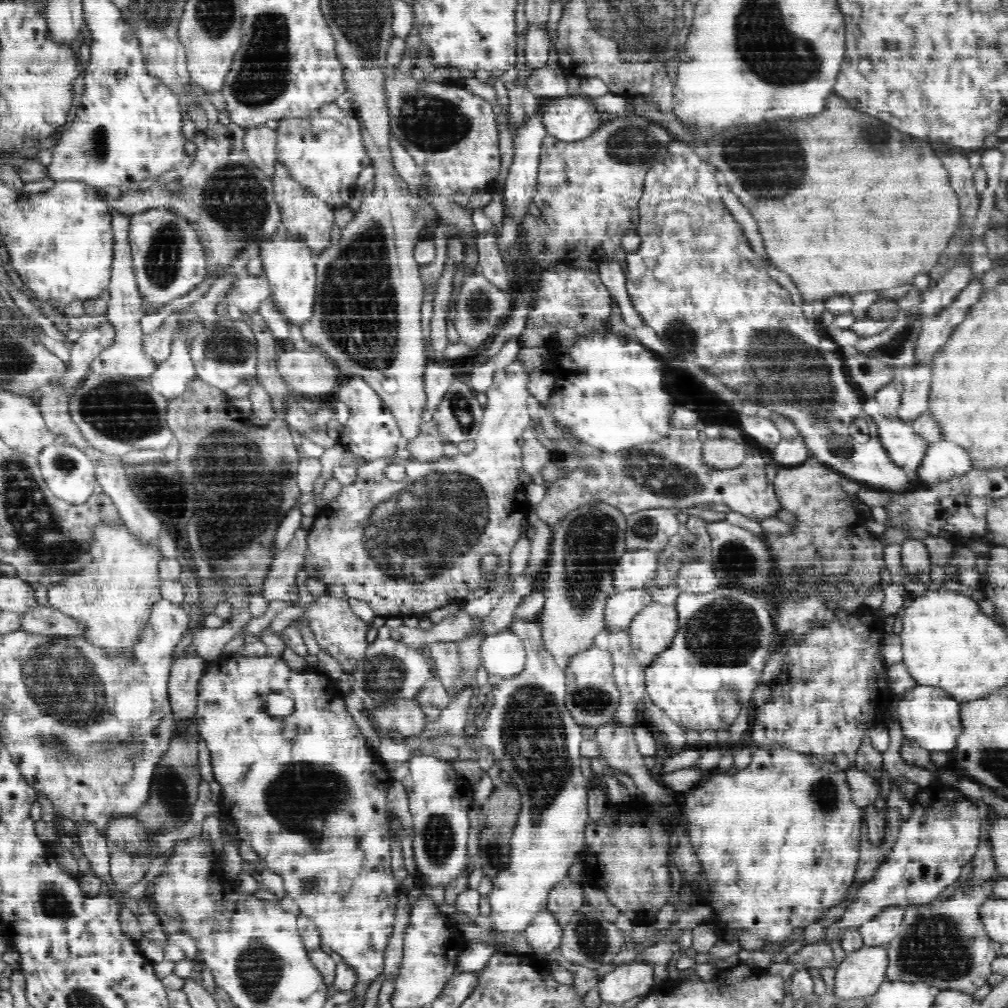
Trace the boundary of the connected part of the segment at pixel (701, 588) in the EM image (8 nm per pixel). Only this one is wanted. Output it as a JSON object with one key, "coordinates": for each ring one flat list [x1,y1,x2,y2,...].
{"coordinates":[[709,557,695,559,684,565,678,571,674,580,681,592,706,593,721,587,715,579,714,567,711,566]]}

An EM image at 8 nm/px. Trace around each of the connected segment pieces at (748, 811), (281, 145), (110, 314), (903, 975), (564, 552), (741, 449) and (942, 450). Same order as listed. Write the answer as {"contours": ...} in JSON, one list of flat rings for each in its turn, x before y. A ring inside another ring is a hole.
{"contours":[[[754,748,750,764,738,769,738,774,711,774,702,788,685,795,689,840,716,890,708,900,703,894,699,899,711,907,710,924,721,935,736,937,739,930,746,930,767,942,780,943,798,935,798,929,816,922,824,911,847,896,857,872,864,813,853,804,846,771,834,763,781,748]],[[335,103,326,104,306,119,292,117,279,121,276,144,277,162,287,168,296,183,314,195,319,202,329,204,333,208,346,206,358,191,357,180,366,166,370,166,367,158,366,147,362,142,362,131,359,130,359,121,354,119,348,109,342,110]],[[122,213,113,215,113,240,115,241,115,251,113,256,113,270,110,277,107,291,110,293,110,302,107,308,107,318,114,325,114,342,98,354,92,361,90,370,96,374,118,374,126,375,135,380,149,380,150,375,158,366,157,361,153,360,149,353,144,351,144,340,140,319,142,314,142,295,138,292,138,285,135,279,134,267,132,262,132,250,130,248,130,239,128,228,131,217]],[[997,872,994,877,984,884,970,887,967,891,956,889,947,899,933,900,922,905,908,905,905,907,904,921,898,936,886,944,887,968,886,976,890,981,920,980,930,986,937,986,940,991,958,991,964,995,973,995,980,986,988,983,992,976,992,960,1001,955,1001,943,993,941,986,932,982,919,979,918,978,908,987,897,994,896,994,882,1002,876]],[[598,499,595,503,584,503,572,509,555,529,550,556,544,578,545,604,535,622,544,637,544,647,553,654,558,666,566,668,571,657,589,650,594,645,596,634,606,629,603,613,606,601,615,594,613,577,615,567,627,552,626,547,627,516,616,505]],[[707,439,702,443,702,462,715,469,734,468,743,462,746,447,734,440]],[[944,440,929,444,918,466,917,476,927,487,972,469,970,454,962,446]]]}

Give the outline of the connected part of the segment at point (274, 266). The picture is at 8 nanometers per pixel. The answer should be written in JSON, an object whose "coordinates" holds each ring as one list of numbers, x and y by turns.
{"coordinates":[[287,231,275,232,258,245,260,262,273,293,271,295,276,308,293,325,301,327,308,323,313,316,317,285,315,255,307,250,303,242,299,242,297,236,290,235]]}

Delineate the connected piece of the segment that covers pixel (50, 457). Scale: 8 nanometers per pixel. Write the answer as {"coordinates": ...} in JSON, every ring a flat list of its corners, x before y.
{"coordinates":[[52,444,40,452,40,466,52,496,82,504,94,494,94,466,76,446]]}

